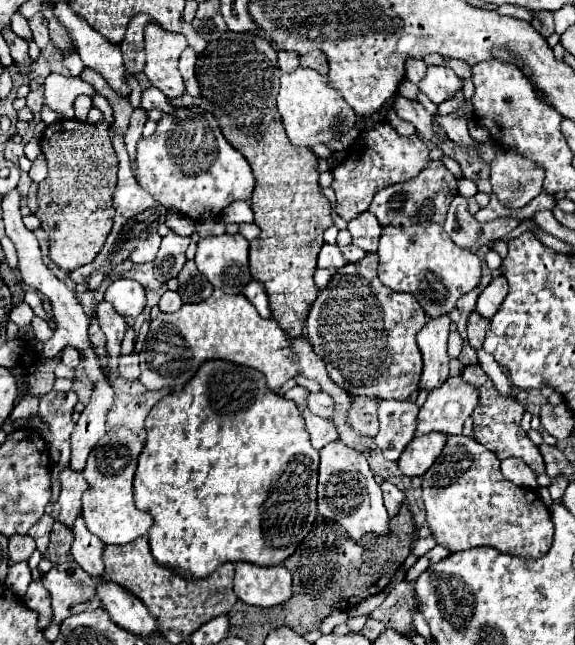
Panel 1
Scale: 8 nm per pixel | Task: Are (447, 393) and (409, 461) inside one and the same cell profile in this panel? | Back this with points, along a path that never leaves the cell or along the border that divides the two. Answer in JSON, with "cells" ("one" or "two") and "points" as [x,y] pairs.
{"cells":"two","points":[[414,436],[426,435],[427,433],[432,432],[441,432],[445,433],[445,435],[448,436]]}

